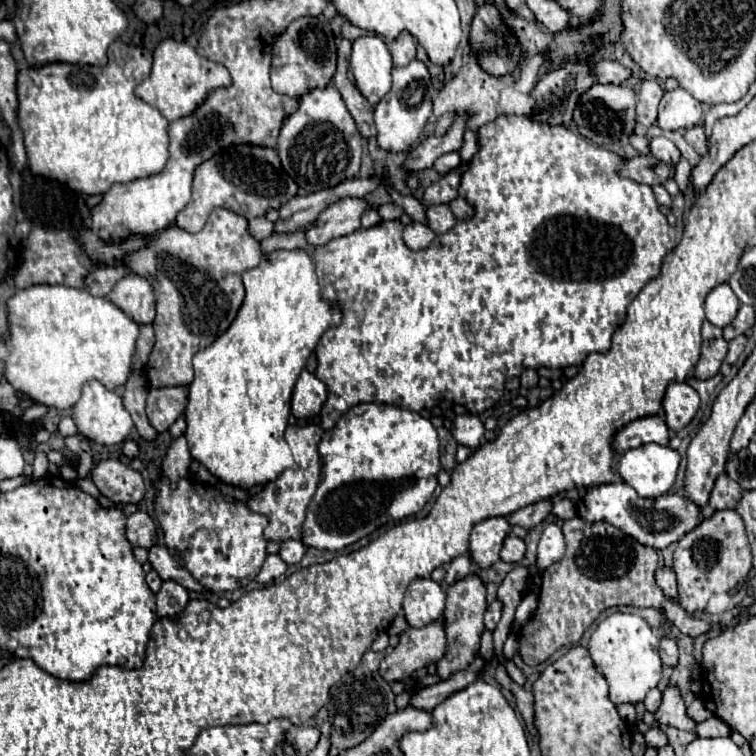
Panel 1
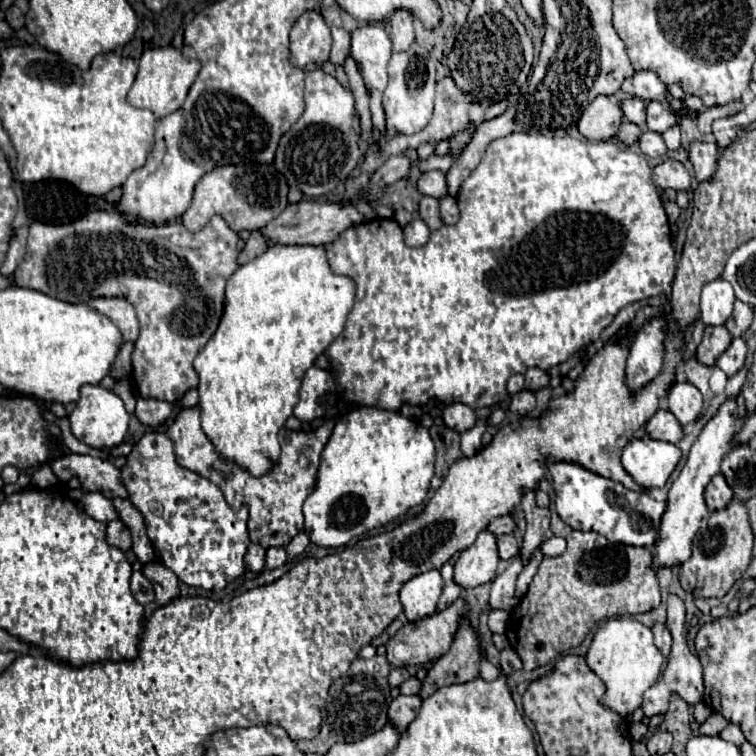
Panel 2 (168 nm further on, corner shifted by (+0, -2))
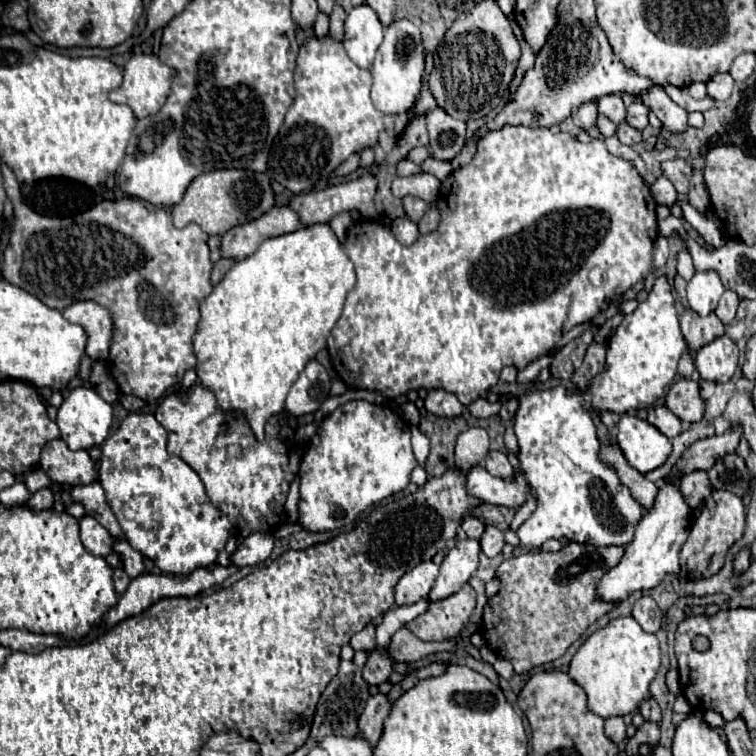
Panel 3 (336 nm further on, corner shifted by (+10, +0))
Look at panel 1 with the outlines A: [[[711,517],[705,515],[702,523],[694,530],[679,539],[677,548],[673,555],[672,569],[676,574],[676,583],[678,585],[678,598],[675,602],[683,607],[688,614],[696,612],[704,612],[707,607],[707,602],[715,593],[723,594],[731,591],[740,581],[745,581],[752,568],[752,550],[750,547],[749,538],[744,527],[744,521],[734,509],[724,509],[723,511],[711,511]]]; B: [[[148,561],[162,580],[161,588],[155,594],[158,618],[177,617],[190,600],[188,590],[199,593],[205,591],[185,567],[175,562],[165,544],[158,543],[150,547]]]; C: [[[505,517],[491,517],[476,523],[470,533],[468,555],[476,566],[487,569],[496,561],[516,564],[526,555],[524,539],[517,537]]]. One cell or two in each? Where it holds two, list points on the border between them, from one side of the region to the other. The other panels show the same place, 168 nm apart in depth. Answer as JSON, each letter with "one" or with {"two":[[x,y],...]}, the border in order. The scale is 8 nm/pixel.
{"A":"one","B":{"two":[[162,580],[170,578],[187,590]]},"C":{"two":[[510,529],[502,540],[499,552],[500,559]]}}

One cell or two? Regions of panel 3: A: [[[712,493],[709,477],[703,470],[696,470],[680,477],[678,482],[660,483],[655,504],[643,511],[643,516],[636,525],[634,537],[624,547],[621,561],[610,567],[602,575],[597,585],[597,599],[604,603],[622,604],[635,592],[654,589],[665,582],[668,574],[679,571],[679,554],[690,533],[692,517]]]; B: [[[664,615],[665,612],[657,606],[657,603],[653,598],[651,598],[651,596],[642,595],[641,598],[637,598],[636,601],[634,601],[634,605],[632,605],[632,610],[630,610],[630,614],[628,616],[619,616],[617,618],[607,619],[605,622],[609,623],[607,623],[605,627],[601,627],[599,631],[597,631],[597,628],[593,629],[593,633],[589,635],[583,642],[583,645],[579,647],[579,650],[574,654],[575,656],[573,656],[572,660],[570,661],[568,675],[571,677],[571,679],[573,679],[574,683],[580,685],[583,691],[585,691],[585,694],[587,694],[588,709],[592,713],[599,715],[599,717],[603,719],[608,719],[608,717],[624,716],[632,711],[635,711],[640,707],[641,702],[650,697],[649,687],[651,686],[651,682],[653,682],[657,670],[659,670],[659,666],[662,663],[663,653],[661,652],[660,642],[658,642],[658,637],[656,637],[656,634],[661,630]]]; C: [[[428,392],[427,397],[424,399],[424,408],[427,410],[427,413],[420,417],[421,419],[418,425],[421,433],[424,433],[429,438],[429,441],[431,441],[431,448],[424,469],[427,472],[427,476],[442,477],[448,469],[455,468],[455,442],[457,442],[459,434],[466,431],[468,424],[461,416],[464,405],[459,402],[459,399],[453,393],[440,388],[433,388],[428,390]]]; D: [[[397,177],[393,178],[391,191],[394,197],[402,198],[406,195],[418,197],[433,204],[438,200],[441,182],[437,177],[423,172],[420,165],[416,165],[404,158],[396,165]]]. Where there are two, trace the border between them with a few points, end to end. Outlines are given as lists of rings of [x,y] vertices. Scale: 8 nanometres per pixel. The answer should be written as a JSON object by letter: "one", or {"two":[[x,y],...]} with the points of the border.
{"A":{"two":[[678,482],[677,486],[680,495],[693,511]]},"B":{"two":[[631,613],[645,630],[655,634]]},"C":{"two":[[427,412],[441,416],[460,416]]},"D":{"two":[[424,172],[410,175],[397,176]]}}

